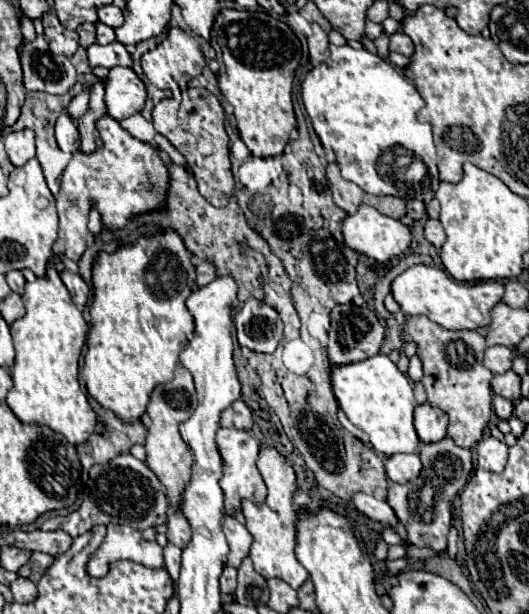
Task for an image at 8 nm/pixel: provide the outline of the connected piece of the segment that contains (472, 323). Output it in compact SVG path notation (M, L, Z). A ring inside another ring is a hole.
M416 264L394 278L392 294L394 294L396 302L400 304L400 310L406 316L424 314L430 320L444 326L446 330L464 330L464 328L476 330L480 326L490 326L490 322L492 322L490 312L498 302L502 302L504 286L498 280L462 284L462 282L456 282L454 278L450 278L446 272L442 272L436 266Z

